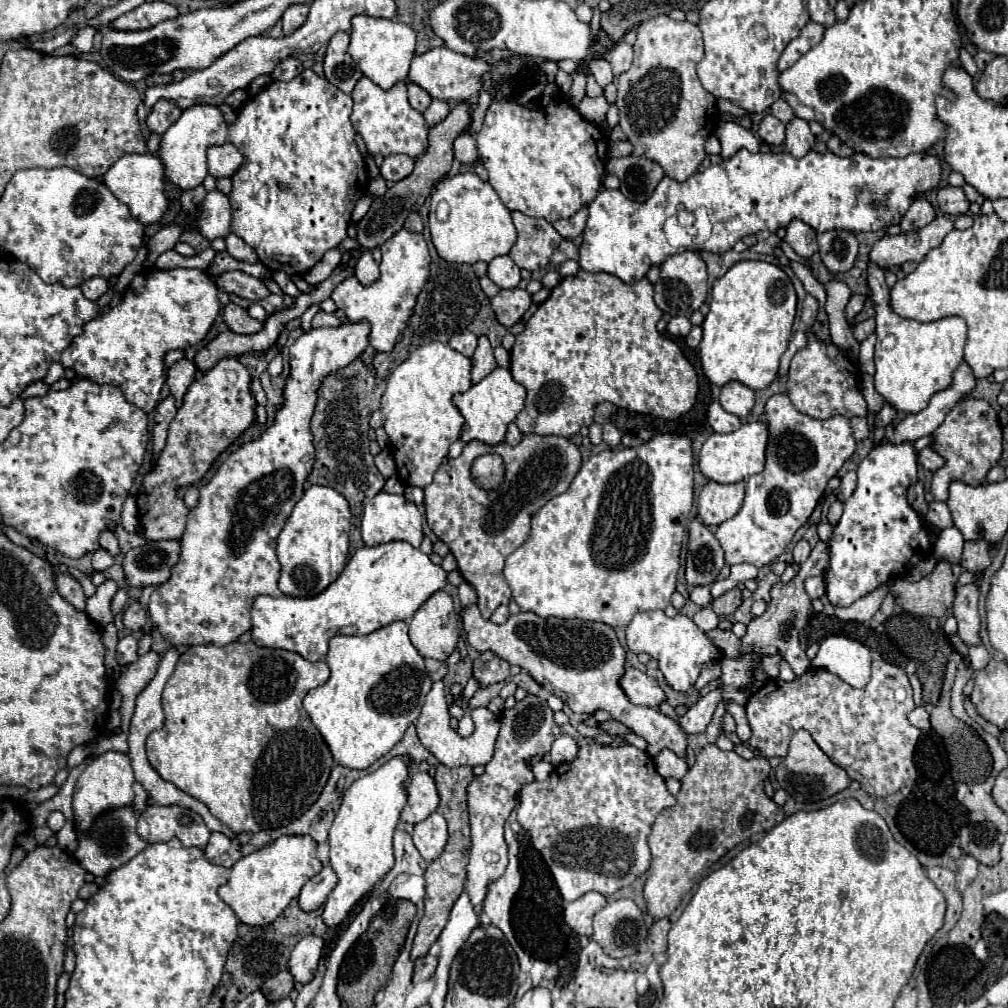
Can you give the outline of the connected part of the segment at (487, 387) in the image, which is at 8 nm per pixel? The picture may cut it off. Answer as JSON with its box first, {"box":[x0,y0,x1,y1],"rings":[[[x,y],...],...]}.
{"box":[453,367,525,445],"rings":[[[497,367],[493,369],[487,377],[483,377],[479,383],[471,385],[469,391],[465,393],[459,393],[453,397],[453,403],[459,407],[459,411],[463,413],[465,417],[465,425],[463,425],[463,431],[461,431],[461,439],[465,443],[477,439],[477,441],[483,441],[483,443],[489,443],[489,445],[497,445],[503,441],[505,437],[505,431],[507,431],[507,425],[511,421],[515,421],[517,413],[523,409],[525,405],[525,387],[519,385],[513,377],[511,377],[511,371],[509,369],[503,369],[503,367]]]}

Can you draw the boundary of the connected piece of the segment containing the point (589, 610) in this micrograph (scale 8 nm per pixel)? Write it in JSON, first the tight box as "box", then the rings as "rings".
{"box":[503,433,693,627],"rings":[[[665,433],[665,435],[649,439],[647,443],[639,445],[639,447],[627,447],[627,449],[617,449],[617,451],[607,449],[607,451],[593,455],[587,463],[581,465],[581,469],[575,475],[569,489],[565,493],[553,497],[549,503],[545,503],[537,511],[537,515],[533,515],[531,537],[505,559],[503,575],[505,575],[505,581],[509,583],[515,603],[521,607],[521,611],[531,611],[539,617],[601,621],[611,627],[627,627],[631,623],[633,615],[639,611],[665,609],[667,605],[671,605],[671,593],[675,591],[677,571],[679,571],[679,553],[681,553],[683,533],[687,527],[687,517],[689,517],[691,507],[693,507],[693,451],[691,451],[691,439],[687,435]]]}

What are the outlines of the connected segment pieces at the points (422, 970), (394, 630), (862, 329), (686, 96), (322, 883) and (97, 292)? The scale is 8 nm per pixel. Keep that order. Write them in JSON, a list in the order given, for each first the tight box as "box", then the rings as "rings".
[{"box":[413,953,437,983],"rings":[[[427,953],[427,955],[419,957],[419,959],[415,961],[415,975],[413,975],[413,981],[419,983],[419,981],[431,977],[433,971],[435,971],[435,967],[437,967],[437,955],[435,955],[435,953]]]},{"box":[303,621,433,769],"rings":[[[395,621],[369,635],[335,635],[329,641],[329,653],[325,661],[331,669],[331,677],[305,695],[303,709],[307,711],[317,731],[323,735],[337,763],[349,769],[369,769],[395,743],[399,743],[405,729],[417,721],[425,695],[433,683],[427,675],[425,661],[409,641],[405,621]]]},{"box":[854,318,875,343],"rings":[[[873,318],[868,319],[867,321],[859,323],[854,328],[854,337],[856,340],[861,343],[864,339],[866,339],[870,334],[875,331],[875,324]]]},{"box":[617,15,717,181],"rings":[[[657,15],[645,23],[639,25],[639,31],[637,31],[637,41],[633,45],[633,51],[635,51],[635,61],[633,61],[633,67],[625,73],[625,75],[619,75],[617,79],[617,107],[621,111],[621,121],[619,121],[619,127],[623,129],[623,133],[627,135],[629,143],[633,145],[633,155],[641,155],[641,157],[647,157],[649,161],[655,161],[663,167],[665,175],[675,179],[675,181],[685,181],[687,177],[691,177],[693,173],[697,173],[699,165],[703,163],[705,159],[705,149],[703,149],[703,143],[705,139],[709,137],[717,127],[717,107],[715,107],[715,97],[709,95],[709,91],[703,89],[697,73],[695,73],[695,67],[697,67],[697,61],[703,59],[703,39],[701,39],[701,31],[697,25],[689,23],[689,21],[673,21],[671,17],[667,15]]]},{"box":[299,865,337,913],"rings":[[[325,865],[319,875],[315,875],[313,879],[309,879],[303,885],[303,889],[299,893],[299,907],[301,907],[301,911],[311,913],[311,911],[319,909],[325,903],[327,895],[333,891],[335,883],[337,883],[335,871],[329,865]]]},{"box":[81,277,107,301],"rings":[[[101,277],[87,279],[87,281],[81,285],[81,291],[85,293],[85,297],[87,297],[87,299],[97,301],[97,299],[107,291],[107,281],[105,281],[105,279],[101,279]]]}]

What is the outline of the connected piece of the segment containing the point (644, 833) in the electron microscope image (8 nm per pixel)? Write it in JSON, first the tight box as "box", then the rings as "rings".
{"box":[517,741,675,901],"rings":[[[597,741],[581,745],[573,763],[557,765],[547,781],[533,781],[519,793],[517,821],[529,833],[533,847],[543,855],[549,865],[563,901],[575,901],[589,891],[601,891],[611,897],[621,887],[631,885],[641,873],[649,869],[651,853],[647,837],[657,813],[675,803],[675,797],[667,791],[665,779],[657,773],[653,757],[629,743],[621,747],[601,745]]]}

